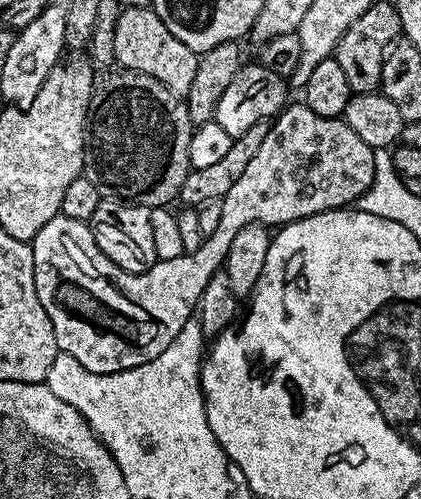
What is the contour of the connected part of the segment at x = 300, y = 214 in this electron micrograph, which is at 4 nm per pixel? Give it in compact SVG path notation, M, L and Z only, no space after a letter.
M304 103L286 104L269 125L265 140L259 151L252 156L251 163L244 168L243 175L231 186L223 203L223 215L216 230L205 238L203 247L191 255L158 260L147 271L128 273L123 271L95 243L92 228L79 219L62 215L51 219L49 223L32 239L33 262L35 263L35 291L51 327L55 327L55 339L60 352L71 355L87 367L92 373L118 373L143 363L151 363L171 347L175 335L183 331L188 321L194 320L197 304L203 295L203 287L211 283L211 275L222 272L227 251L235 235L248 225L266 227L284 227L292 221L304 221L311 215L332 213L352 206L371 187L375 179L375 159L373 149L341 117L315 115L311 107Z

